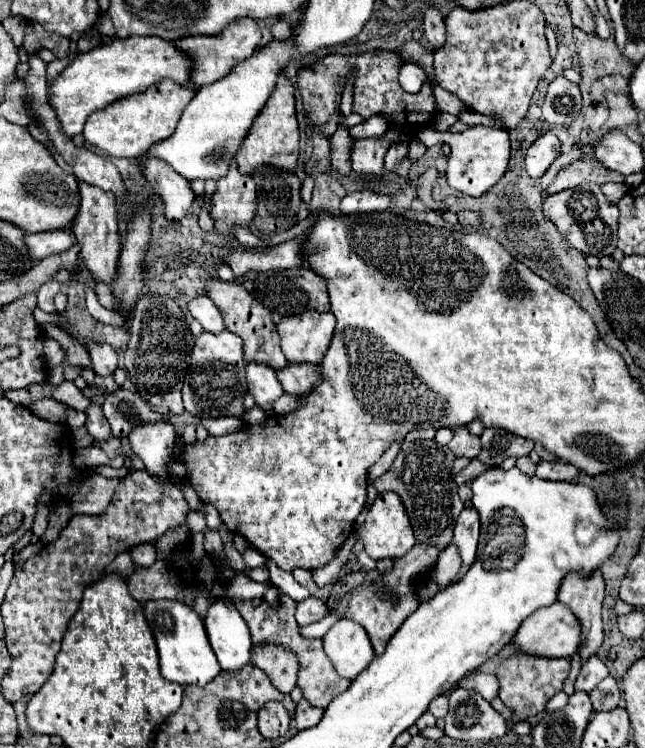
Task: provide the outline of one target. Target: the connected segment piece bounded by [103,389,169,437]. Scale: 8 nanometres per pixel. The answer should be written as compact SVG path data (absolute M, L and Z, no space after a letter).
M117 389L103 401L103 413L111 423L115 437L127 437L137 425L143 423L169 423L165 415L153 411L139 393Z

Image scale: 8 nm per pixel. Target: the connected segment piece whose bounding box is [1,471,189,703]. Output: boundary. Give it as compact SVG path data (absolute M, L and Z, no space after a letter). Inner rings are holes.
M131 471L117 485L105 513L73 515L57 541L45 545L33 559L15 567L1 605L7 649L15 661L23 657L23 665L11 665L3 677L3 697L9 703L39 691L53 673L61 637L79 609L85 585L97 579L117 553L129 551L139 543L155 541L167 529L183 525L187 511L189 505L175 483L159 485L147 471Z

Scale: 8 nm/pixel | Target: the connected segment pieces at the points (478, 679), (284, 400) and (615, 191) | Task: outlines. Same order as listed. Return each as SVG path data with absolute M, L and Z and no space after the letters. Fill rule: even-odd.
M475 671L475 673L467 675L465 679L461 679L461 681L459 681L459 687L473 689L473 691L481 693L487 701L493 701L493 699L497 697L497 691L499 691L499 681L497 681L495 675Z
M283 393L281 399L275 401L275 413L277 415L289 415L291 411L299 409L299 403L301 403L299 395L287 395L287 393Z
M603 183L603 185L601 185L601 191L603 191L603 195L605 195L611 203L619 203L619 201L623 199L623 195L625 195L625 187L619 185L619 183Z

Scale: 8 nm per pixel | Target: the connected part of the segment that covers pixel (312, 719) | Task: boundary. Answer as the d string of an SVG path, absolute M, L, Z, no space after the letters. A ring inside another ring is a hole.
M305 699L297 705L297 711L295 711L295 721L297 721L297 729L309 729L313 725L317 725L323 717L323 709L319 707L311 707Z

